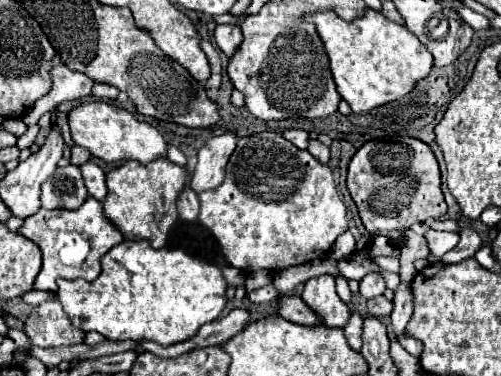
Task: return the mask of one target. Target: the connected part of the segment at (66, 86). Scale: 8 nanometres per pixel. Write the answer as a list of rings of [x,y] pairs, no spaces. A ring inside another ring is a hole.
[[[63,63],[53,67],[51,79],[53,79],[53,89],[43,99],[39,99],[31,109],[27,109],[27,113],[21,117],[27,125],[35,125],[41,115],[49,113],[61,101],[73,101],[73,99],[89,95],[95,85],[91,77],[81,75],[79,71],[71,71]]]

